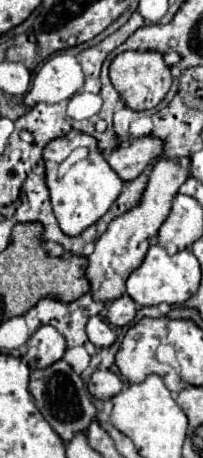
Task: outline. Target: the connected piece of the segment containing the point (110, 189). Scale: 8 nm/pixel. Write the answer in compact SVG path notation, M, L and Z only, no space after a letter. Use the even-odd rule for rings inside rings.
M77 133L77 137L73 141L67 141L65 137L51 141L43 149L43 159L45 159L45 169L47 169L47 187L51 191L51 205L53 205L55 217L59 221L59 227L65 235L77 237L109 211L109 207L121 193L123 181L119 181L117 173L107 165L105 155L97 149L97 141L85 133ZM79 147L87 147L89 155L85 159L81 159L79 163L71 165L69 171L59 177L61 163Z

